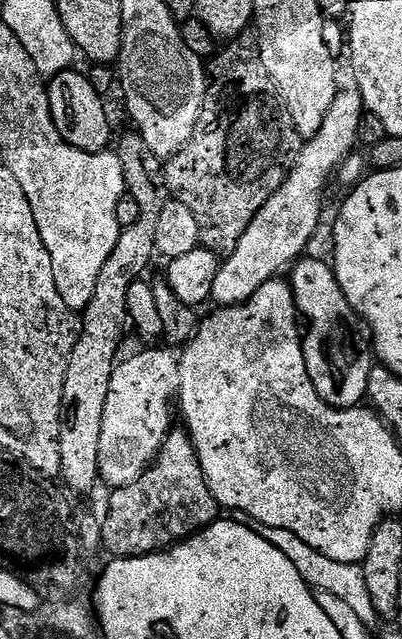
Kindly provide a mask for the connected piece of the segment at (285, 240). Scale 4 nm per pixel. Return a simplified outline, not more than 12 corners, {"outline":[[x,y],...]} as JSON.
{"outline":[[337,90],[284,184],[219,264],[239,305],[307,248],[320,190],[357,146],[359,91]]}

